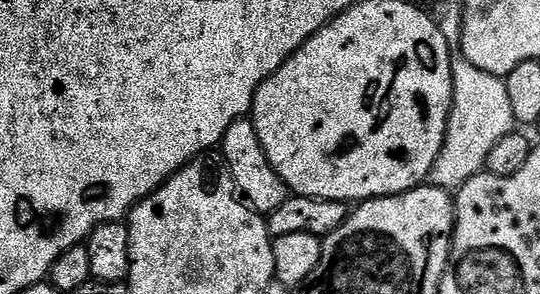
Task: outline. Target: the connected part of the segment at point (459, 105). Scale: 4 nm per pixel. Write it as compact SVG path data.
M460 56L454 57L453 107L445 125L443 148L433 165L432 185L450 192L460 190L463 184L467 184L467 180L471 180L485 170L487 156L491 153L491 148L495 148L495 144L499 144L499 140L503 140L503 136L514 133L514 130L515 123L513 121L513 113L511 112L511 99L507 96L505 79L497 78L491 72L483 72L479 68L475 68L475 64L466 62Z

